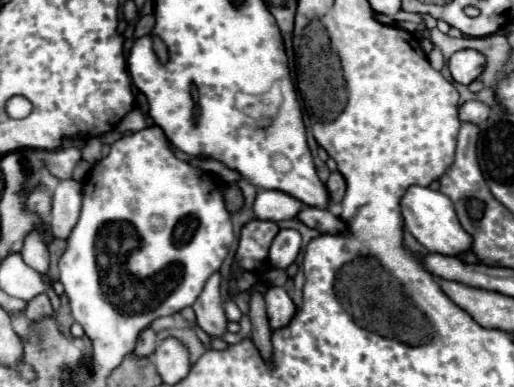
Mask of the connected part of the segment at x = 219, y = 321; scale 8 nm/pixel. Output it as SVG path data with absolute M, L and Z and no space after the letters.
M220 272L212 274L200 294L194 302L194 312L198 318L198 326L210 334L210 336L222 336L226 332L226 314L224 314L224 302L220 298Z

